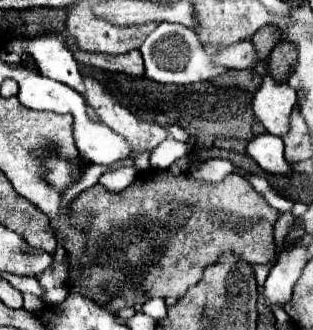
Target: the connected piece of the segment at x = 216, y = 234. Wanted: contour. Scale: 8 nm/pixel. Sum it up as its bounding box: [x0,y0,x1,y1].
[65,170,279,312]

